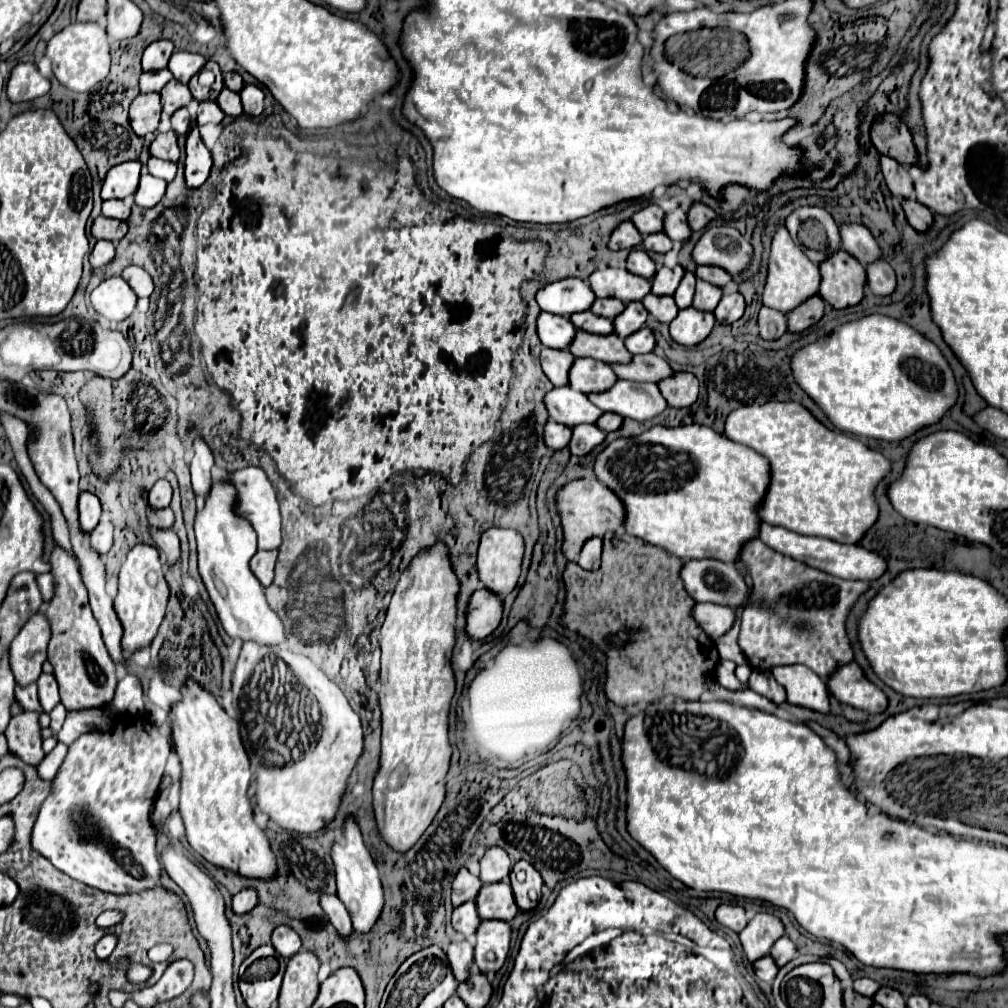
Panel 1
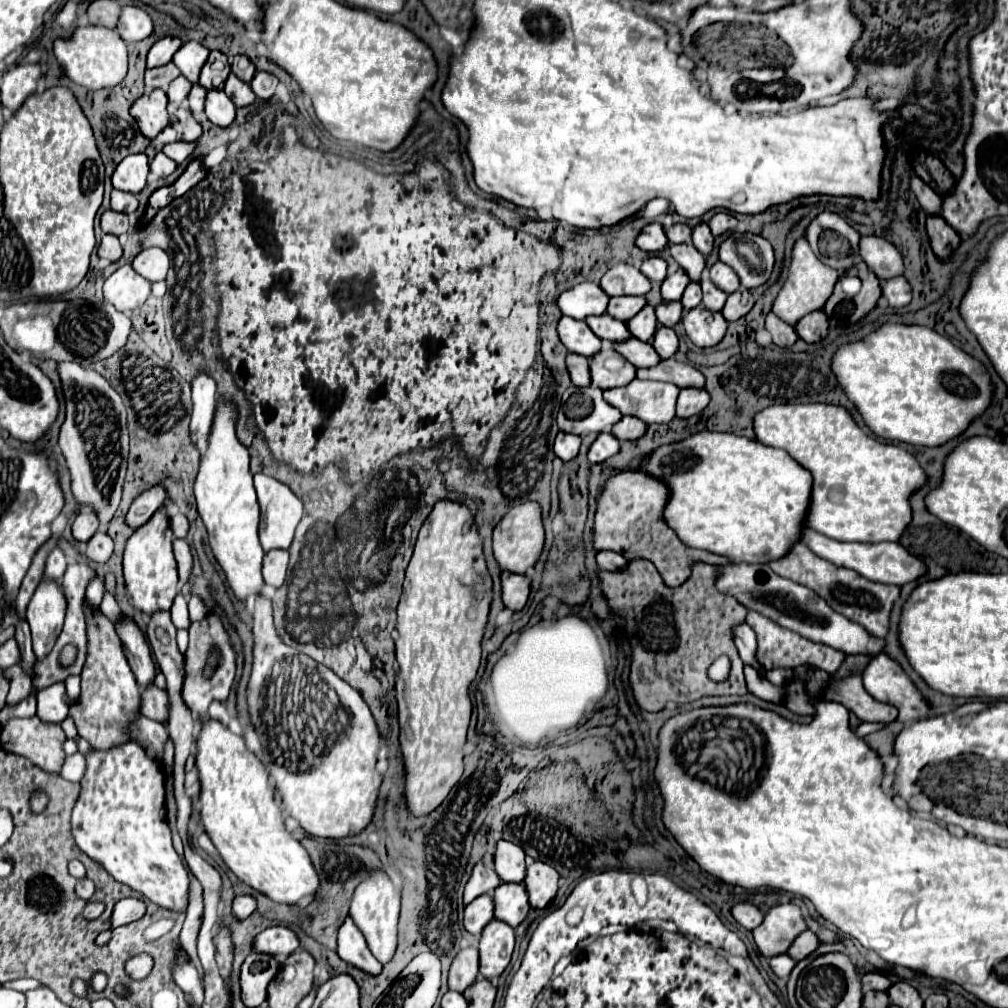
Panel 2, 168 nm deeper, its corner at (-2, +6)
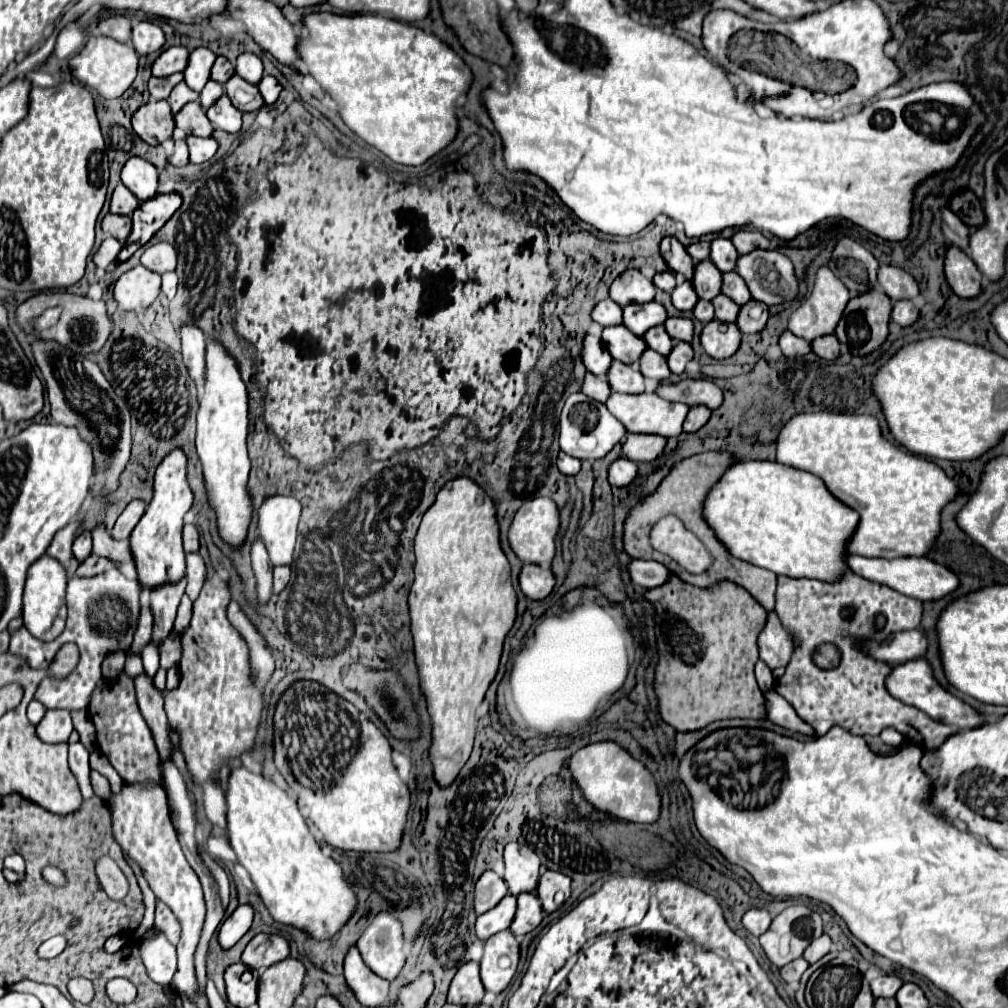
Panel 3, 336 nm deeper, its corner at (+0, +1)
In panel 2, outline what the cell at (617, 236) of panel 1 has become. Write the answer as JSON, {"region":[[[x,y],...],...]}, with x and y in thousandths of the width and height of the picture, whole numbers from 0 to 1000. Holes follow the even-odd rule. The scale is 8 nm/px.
{"region":[[[657,222],[639,224],[639,228],[631,236],[631,244],[641,248],[641,250],[657,250],[657,248],[661,248],[663,236],[661,236],[661,230],[659,230]]]}

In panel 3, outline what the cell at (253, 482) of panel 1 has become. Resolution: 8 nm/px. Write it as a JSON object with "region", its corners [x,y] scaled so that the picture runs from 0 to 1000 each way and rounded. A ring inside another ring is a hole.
{"region":[[[266,491],[256,505],[256,531],[270,561],[288,561],[300,501],[286,491]]]}

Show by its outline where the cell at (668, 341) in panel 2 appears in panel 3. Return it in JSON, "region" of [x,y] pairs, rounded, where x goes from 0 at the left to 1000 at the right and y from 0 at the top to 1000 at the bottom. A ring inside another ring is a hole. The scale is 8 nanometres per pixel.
{"region":[[[673,338],[673,340],[667,344],[667,348],[661,352],[661,358],[663,358],[665,368],[667,368],[667,370],[671,370],[671,372],[675,372],[675,370],[679,368],[681,360],[687,356],[687,352],[688,352],[688,350],[687,350],[685,340]]]}

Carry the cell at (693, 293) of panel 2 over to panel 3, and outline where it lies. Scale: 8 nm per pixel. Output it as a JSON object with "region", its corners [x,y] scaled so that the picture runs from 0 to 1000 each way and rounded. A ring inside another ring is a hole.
{"region":[[[692,297],[690,307],[687,307],[687,311],[688,311],[688,314],[690,314],[692,318],[696,318],[696,320],[708,316],[708,305],[706,305],[704,299],[698,299],[698,297]]]}

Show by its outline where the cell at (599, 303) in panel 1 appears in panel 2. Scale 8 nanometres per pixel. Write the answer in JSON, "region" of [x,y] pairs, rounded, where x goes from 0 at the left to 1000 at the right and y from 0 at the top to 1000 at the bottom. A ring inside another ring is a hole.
{"region":[[[617,294],[617,296],[605,296],[605,304],[603,304],[603,312],[623,319],[625,315],[629,315],[639,304],[643,302],[641,294],[633,294],[633,296],[625,296],[625,294]]]}

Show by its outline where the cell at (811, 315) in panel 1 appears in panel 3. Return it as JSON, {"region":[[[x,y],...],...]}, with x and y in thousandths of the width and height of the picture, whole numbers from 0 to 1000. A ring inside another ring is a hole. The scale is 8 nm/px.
{"region":[[[815,332],[813,336],[808,336],[806,338],[806,348],[815,356],[829,356],[831,350],[833,350],[829,332]]]}

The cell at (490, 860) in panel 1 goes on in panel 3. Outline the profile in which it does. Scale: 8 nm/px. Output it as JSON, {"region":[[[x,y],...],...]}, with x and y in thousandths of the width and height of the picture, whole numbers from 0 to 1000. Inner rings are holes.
{"region":[[[504,836],[500,842],[500,874],[508,888],[530,884],[536,870],[536,852],[534,848],[516,836]]]}

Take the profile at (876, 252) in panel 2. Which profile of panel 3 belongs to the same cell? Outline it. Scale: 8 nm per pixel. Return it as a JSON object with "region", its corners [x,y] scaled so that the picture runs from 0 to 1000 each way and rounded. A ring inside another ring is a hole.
{"region":[[[875,263],[871,269],[871,283],[885,299],[907,297],[911,293],[911,281],[893,265]]]}

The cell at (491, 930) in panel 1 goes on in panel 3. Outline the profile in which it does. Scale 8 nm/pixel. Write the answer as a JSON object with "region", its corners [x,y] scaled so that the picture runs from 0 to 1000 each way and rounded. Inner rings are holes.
{"region":[[[504,922],[488,928],[480,936],[480,949],[476,953],[476,967],[482,983],[496,985],[498,981],[502,981],[512,965],[514,951],[516,939]]]}

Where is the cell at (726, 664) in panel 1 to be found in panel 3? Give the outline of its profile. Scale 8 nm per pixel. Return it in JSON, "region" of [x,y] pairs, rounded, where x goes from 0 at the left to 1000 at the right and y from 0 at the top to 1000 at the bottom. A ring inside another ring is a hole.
{"region":[[[756,654],[750,656],[750,660],[748,660],[748,668],[750,668],[750,676],[752,676],[752,680],[754,680],[756,686],[760,686],[760,684],[764,684],[764,682],[768,680],[766,666],[762,664],[762,660],[760,660]]]}

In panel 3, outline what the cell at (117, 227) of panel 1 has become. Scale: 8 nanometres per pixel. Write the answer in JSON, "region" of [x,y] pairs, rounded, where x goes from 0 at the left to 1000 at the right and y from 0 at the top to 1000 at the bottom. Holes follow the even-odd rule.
{"region":[[[107,211],[101,217],[101,229],[111,233],[113,237],[117,237],[119,241],[125,239],[125,235],[129,233],[129,227],[131,227],[131,217],[125,215],[125,213],[111,213],[111,211]]]}

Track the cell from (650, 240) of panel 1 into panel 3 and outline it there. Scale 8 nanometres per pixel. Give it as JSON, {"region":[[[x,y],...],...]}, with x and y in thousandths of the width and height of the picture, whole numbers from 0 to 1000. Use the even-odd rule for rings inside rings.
{"region":[[[700,257],[698,261],[690,261],[688,265],[688,275],[687,275],[687,283],[690,287],[690,293],[694,297],[708,297],[714,291],[714,269],[708,265],[708,261],[704,257]]]}

